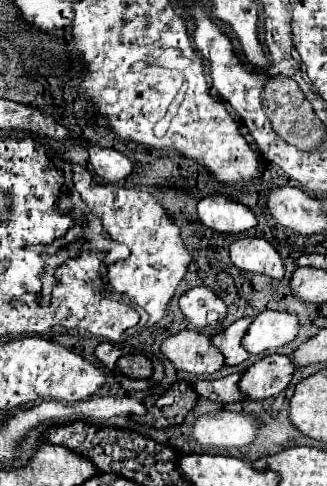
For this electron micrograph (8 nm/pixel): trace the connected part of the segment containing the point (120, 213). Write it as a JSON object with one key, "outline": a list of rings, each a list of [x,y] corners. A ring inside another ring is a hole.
{"outline":[[[77,164],[73,165],[72,182],[92,213],[102,218],[102,226],[110,232],[110,238],[130,248],[130,256],[126,260],[108,266],[110,284],[106,288],[110,292],[126,294],[134,304],[144,308],[150,316],[150,324],[160,322],[178,284],[186,276],[188,264],[192,262],[192,256],[180,238],[180,228],[156,198],[138,187],[99,185],[85,167]]]}

